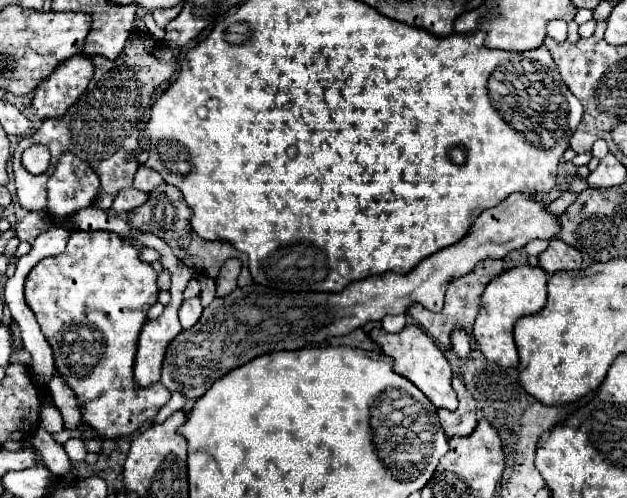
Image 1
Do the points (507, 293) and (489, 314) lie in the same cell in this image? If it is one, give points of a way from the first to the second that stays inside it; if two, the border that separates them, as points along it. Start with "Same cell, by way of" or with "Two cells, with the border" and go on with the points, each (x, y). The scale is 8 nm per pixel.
Same cell, by way of (495, 300)

